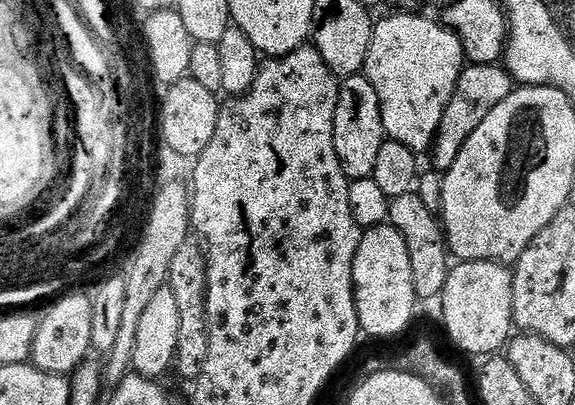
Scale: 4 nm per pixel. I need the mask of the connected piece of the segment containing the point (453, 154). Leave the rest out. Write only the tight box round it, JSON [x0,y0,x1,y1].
[430,64,514,170]

